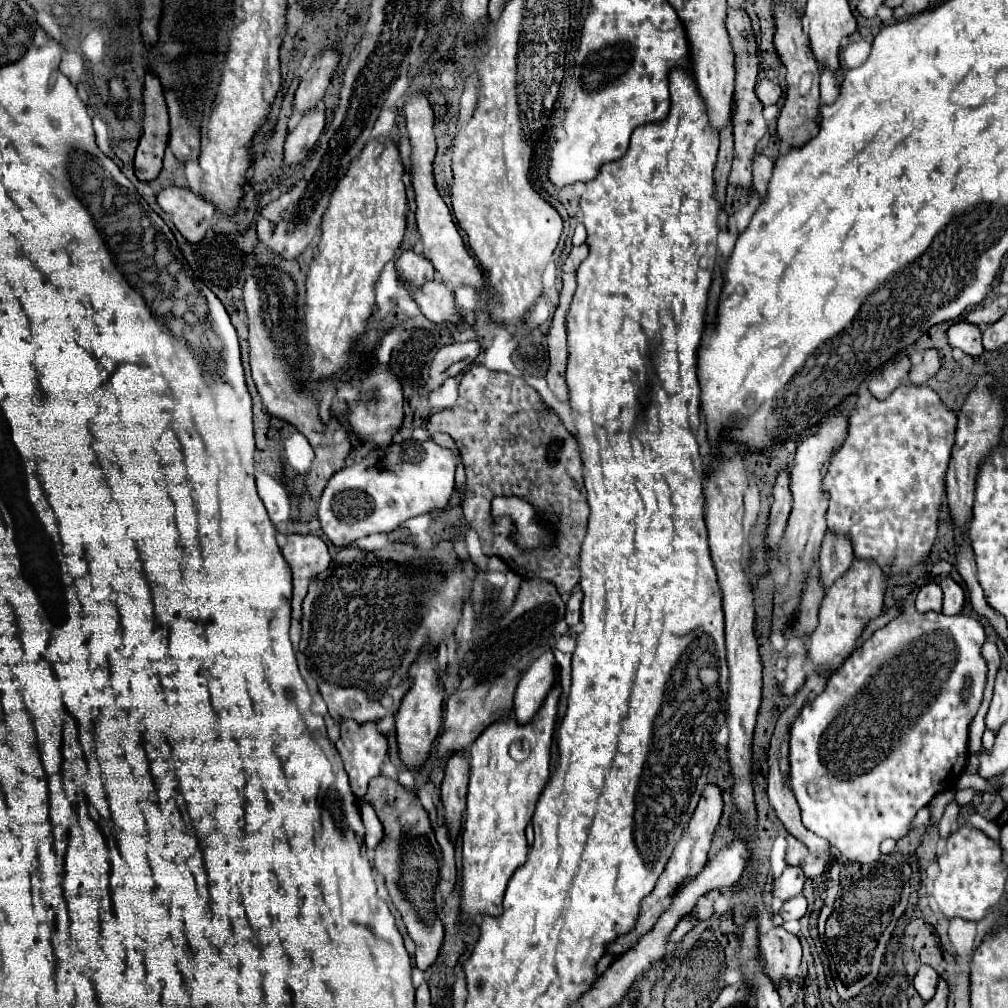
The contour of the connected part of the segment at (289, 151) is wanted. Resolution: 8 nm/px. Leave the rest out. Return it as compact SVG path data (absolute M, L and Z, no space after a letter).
M319 104L315 110L303 114L299 124L289 132L283 148L283 162L287 166L299 164L307 156L307 152L317 144L323 128L325 128L325 110Z

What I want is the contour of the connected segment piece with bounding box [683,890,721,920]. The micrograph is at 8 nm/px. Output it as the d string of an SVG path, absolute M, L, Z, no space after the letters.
M719 890L707 892L705 896L701 896L701 898L697 900L695 908L693 908L689 914L685 914L683 918L685 918L685 920L707 920L707 918L713 914L713 904L711 904L711 902L713 902L719 894L721 894Z

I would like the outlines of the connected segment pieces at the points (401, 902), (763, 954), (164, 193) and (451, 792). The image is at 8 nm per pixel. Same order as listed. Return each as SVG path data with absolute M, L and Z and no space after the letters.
M383 776L369 782L369 790L361 802L369 802L383 824L385 836L375 848L375 868L383 874L389 896L415 942L415 966L427 970L443 944L443 924L437 914L443 902L439 892L439 844L431 830L429 816L413 792L407 792L399 782Z
M781 926L771 928L759 938L759 958L763 958L765 974L771 978L773 986L779 988L781 980L795 982L801 974L801 944L799 938Z
M171 186L161 190L157 194L157 204L171 216L183 238L193 244L205 236L207 224L213 218L213 206L187 188Z
M455 752L447 760L445 778L441 784L441 800L451 838L457 836L461 826L461 812L467 796L467 784L469 784L469 762L465 760L465 752Z

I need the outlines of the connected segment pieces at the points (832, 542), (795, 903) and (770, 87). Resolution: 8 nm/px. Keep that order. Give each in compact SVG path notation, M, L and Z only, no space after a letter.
M827 532L819 556L819 564L821 564L819 572L823 586L829 588L837 578L841 578L841 574L847 572L851 562L853 562L853 546L849 538L841 538Z
M799 894L787 902L783 902L781 910L779 910L779 916L787 922L787 920L799 920L807 910L807 900Z
M763 78L757 86L757 98L769 106L769 104L777 104L779 98L781 98L781 86L777 82L771 82L767 78Z

